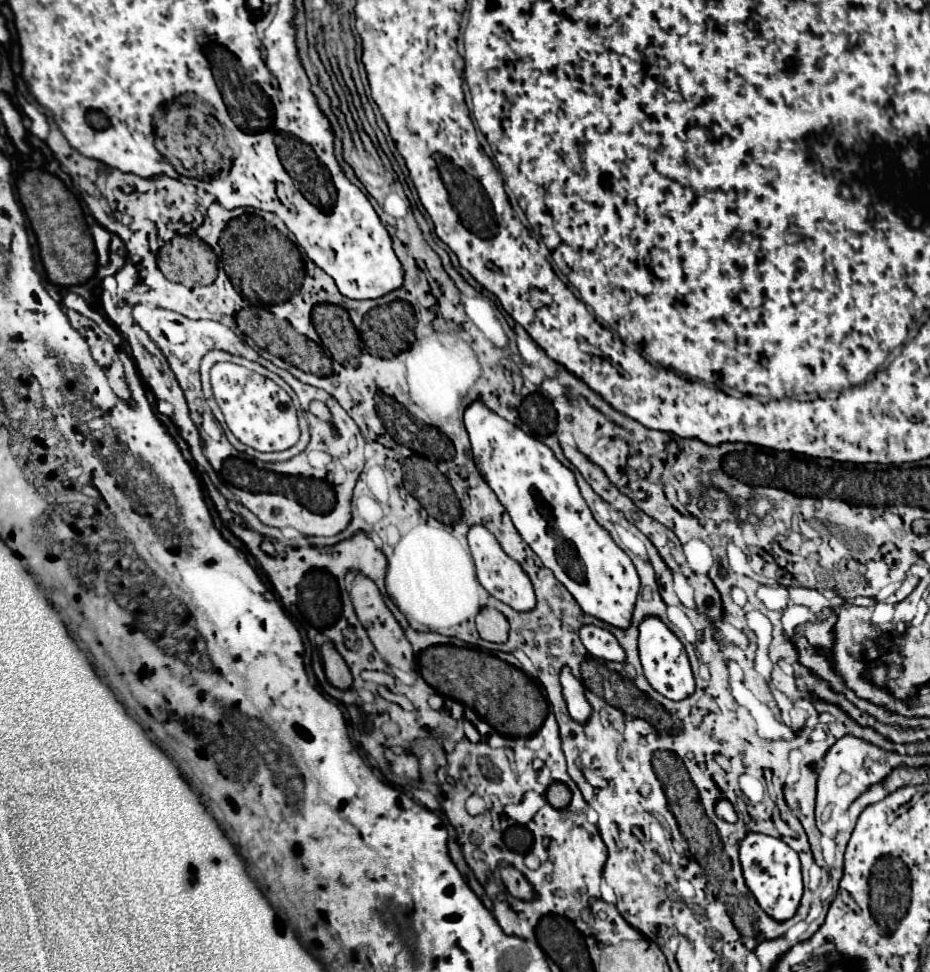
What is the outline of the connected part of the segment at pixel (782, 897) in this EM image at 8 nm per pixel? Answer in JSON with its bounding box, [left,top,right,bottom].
[740,834,802,922]

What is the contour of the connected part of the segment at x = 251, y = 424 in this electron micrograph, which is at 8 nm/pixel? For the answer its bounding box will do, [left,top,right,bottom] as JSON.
[210,362,300,452]

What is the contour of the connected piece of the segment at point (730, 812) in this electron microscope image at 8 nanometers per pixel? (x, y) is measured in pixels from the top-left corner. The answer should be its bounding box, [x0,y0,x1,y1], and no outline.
[716,800,736,822]

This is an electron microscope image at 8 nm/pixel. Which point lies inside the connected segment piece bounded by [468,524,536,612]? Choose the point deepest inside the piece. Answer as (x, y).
(503, 578)

